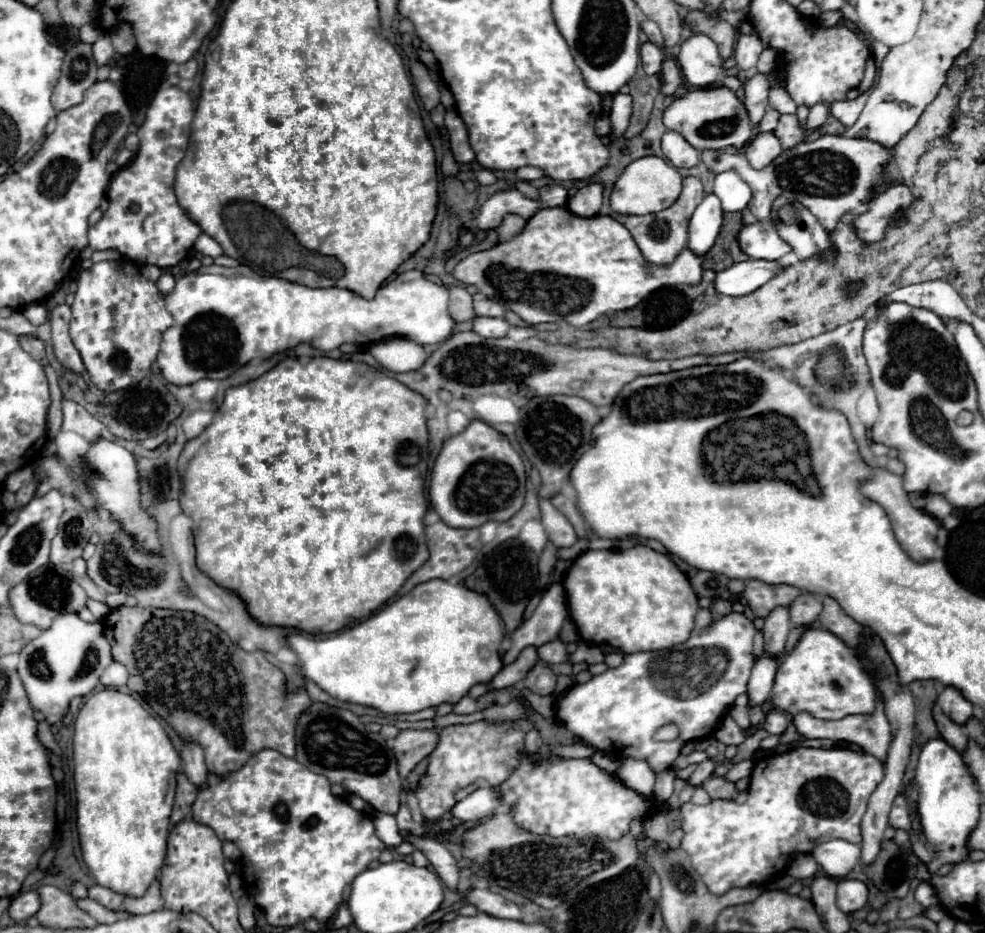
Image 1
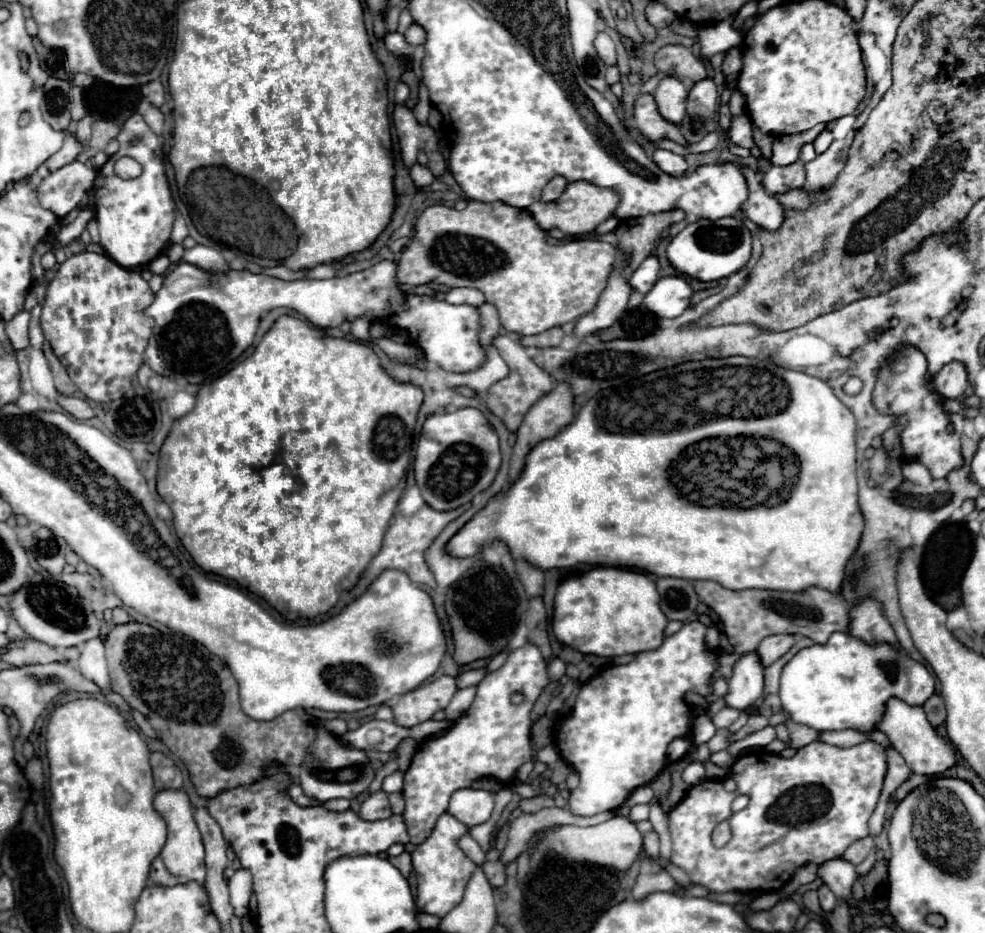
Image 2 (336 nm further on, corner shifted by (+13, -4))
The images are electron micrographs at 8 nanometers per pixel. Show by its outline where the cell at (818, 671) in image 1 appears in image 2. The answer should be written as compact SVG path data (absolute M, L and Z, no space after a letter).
M891 698L887 702L887 712L881 724L877 726L881 732L885 732L893 744L893 748L905 758L913 774L921 776L935 776L943 774L947 768L957 764L957 754L951 742L943 742L935 728L927 722L927 716L921 706L909 706L899 698Z

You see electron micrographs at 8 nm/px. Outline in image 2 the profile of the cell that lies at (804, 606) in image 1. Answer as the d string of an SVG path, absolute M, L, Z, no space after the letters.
M777 634L777 636L767 636L765 640L761 640L759 648L755 650L759 656L761 666L771 666L775 660L779 660L791 646L793 646L793 636L789 634Z

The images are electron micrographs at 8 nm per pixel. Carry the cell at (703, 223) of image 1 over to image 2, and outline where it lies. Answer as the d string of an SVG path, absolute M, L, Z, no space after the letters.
M649 256L641 262L641 266L631 274L629 278L629 286L639 292L639 294L645 294L649 292L649 288L657 282L657 276L659 274L659 262L655 256Z

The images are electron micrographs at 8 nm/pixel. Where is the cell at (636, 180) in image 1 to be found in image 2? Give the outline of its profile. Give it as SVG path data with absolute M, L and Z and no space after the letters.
M571 182L555 202L531 204L527 212L533 216L535 224L545 232L559 228L565 234L587 234L595 230L601 222L605 222L609 216L613 216L617 204L619 204L619 194L611 188L599 188L589 182Z

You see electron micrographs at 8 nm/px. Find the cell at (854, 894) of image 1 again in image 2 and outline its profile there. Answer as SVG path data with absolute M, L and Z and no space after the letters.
M823 884L819 890L819 904L821 904L821 908L825 910L825 912L831 912L833 908L835 908L835 904L837 904L837 898L835 898L835 894Z

